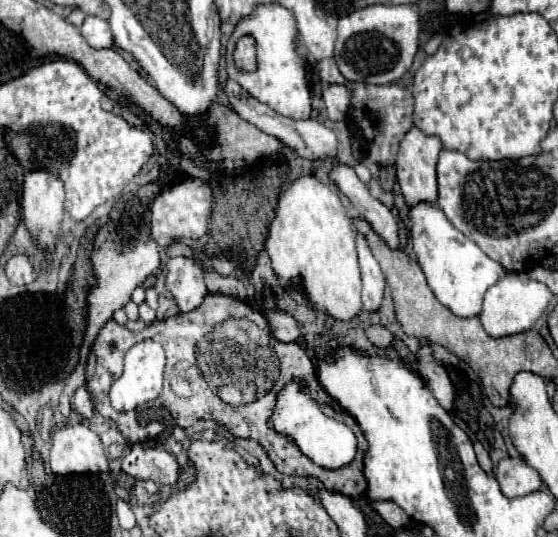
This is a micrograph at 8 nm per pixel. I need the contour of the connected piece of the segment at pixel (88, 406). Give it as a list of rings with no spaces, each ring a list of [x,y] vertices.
[[[80,386],[76,392],[74,392],[74,398],[72,398],[72,408],[76,414],[80,414],[84,420],[90,420],[94,414],[96,414],[96,408],[94,408],[94,398],[92,398],[92,392],[88,390],[88,386]]]

